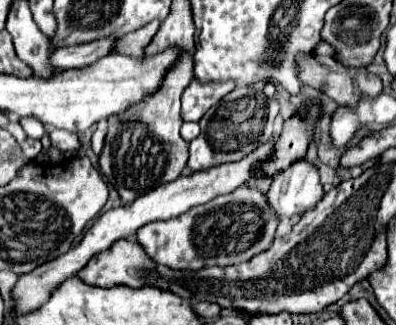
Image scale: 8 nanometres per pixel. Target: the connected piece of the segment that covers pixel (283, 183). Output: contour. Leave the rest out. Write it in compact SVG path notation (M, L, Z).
M300 159L278 173L268 191L268 201L278 217L294 217L312 209L324 191L314 163Z

